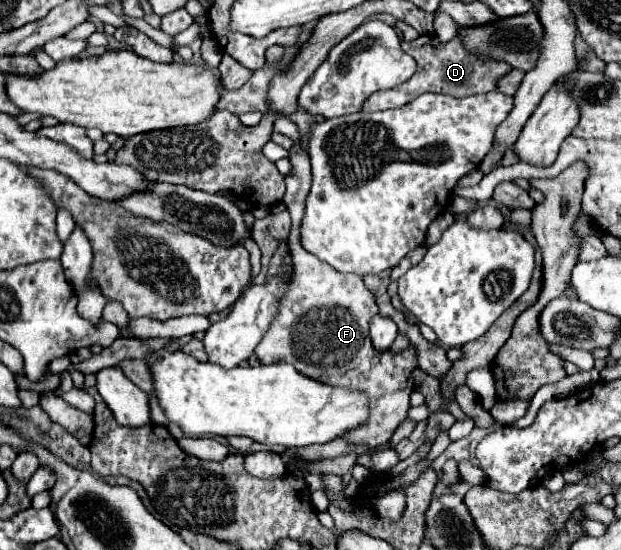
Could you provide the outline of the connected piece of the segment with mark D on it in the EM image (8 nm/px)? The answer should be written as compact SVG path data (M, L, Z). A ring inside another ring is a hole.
M421 35L411 43L403 43L403 51L407 51L413 59L417 59L417 65L419 65L417 73L399 87L369 95L363 103L363 111L395 109L425 91L445 93L451 97L469 97L469 95L489 93L489 91L495 91L497 79L501 79L505 73L511 71L507 63L493 63L493 59L475 59L475 55L469 55L469 51L465 51L461 43L457 43L457 37L451 39L449 43L439 43L435 35Z

